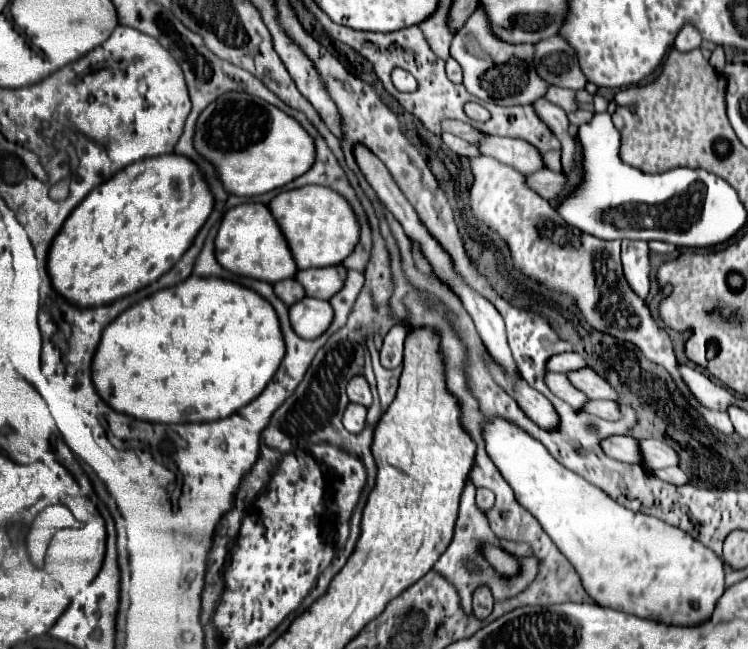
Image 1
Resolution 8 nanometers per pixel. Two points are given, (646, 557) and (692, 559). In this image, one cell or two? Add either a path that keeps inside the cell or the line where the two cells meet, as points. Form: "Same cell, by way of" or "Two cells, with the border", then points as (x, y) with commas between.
Same cell, by way of (666, 555)

